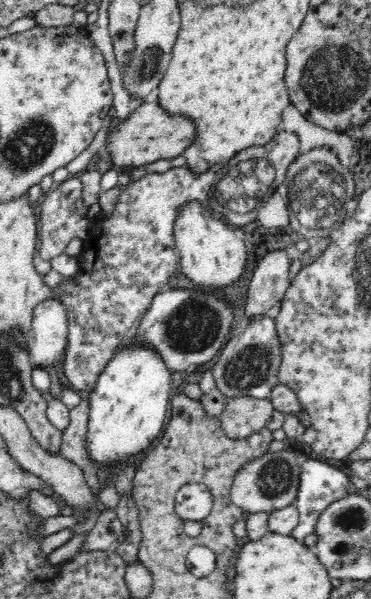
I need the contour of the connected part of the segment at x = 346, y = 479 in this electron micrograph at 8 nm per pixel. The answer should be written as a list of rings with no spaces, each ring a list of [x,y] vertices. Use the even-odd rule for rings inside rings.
[[[308,459],[300,466],[300,483],[298,486],[298,493],[293,504],[298,510],[299,522],[293,530],[291,530],[291,537],[295,540],[302,541],[307,534],[315,532],[315,522],[319,518],[319,514],[329,506],[331,502],[339,500],[354,491],[351,483],[351,477],[345,475],[341,469],[333,467],[322,461]]]

